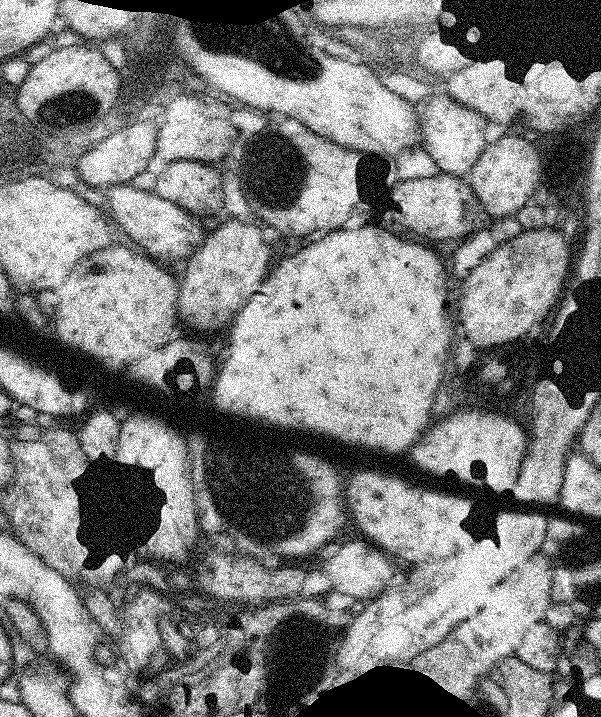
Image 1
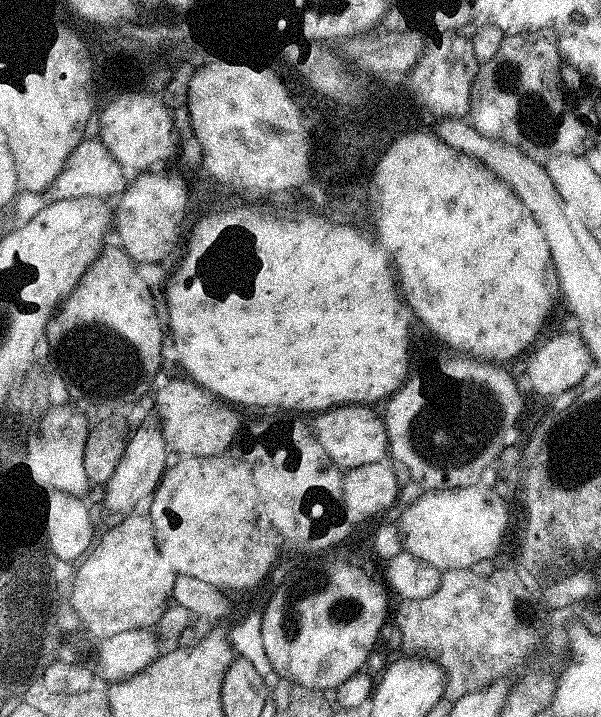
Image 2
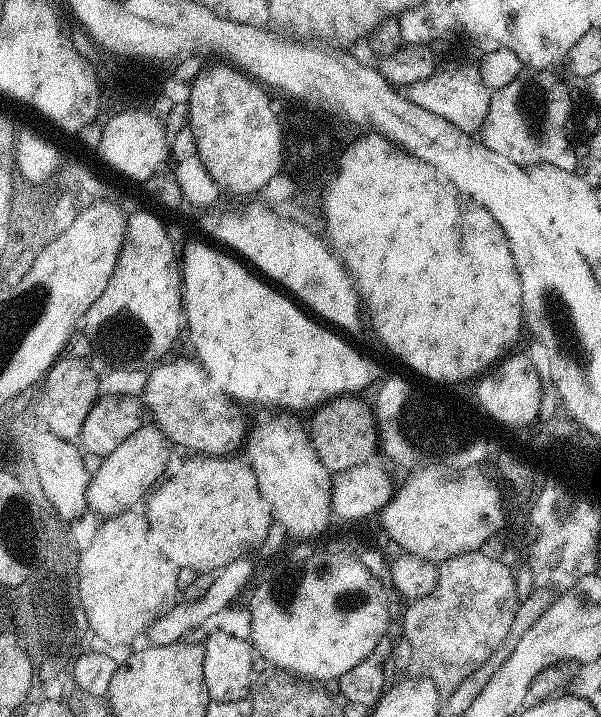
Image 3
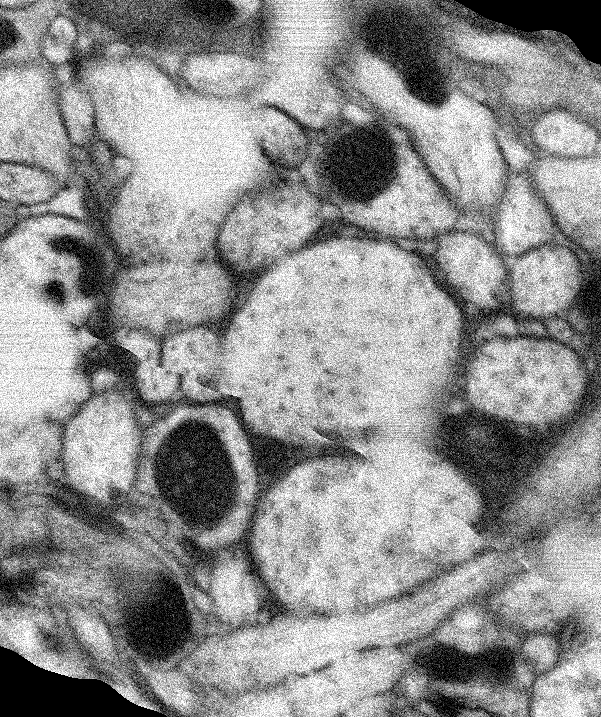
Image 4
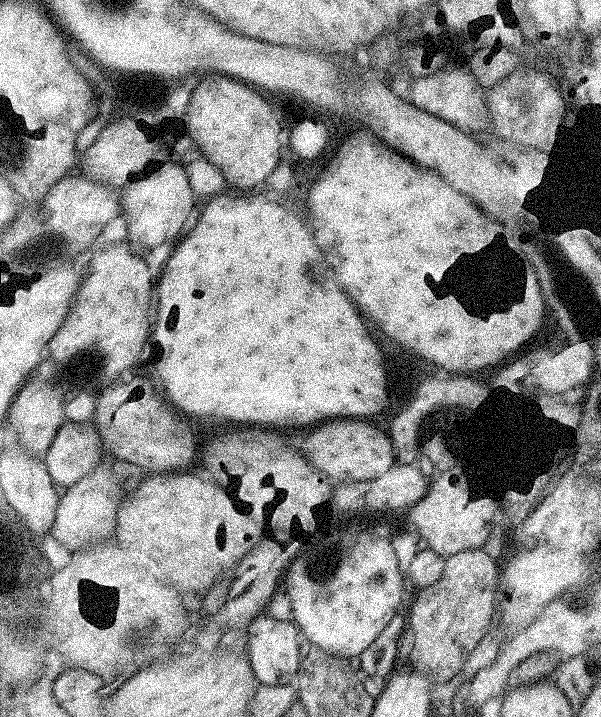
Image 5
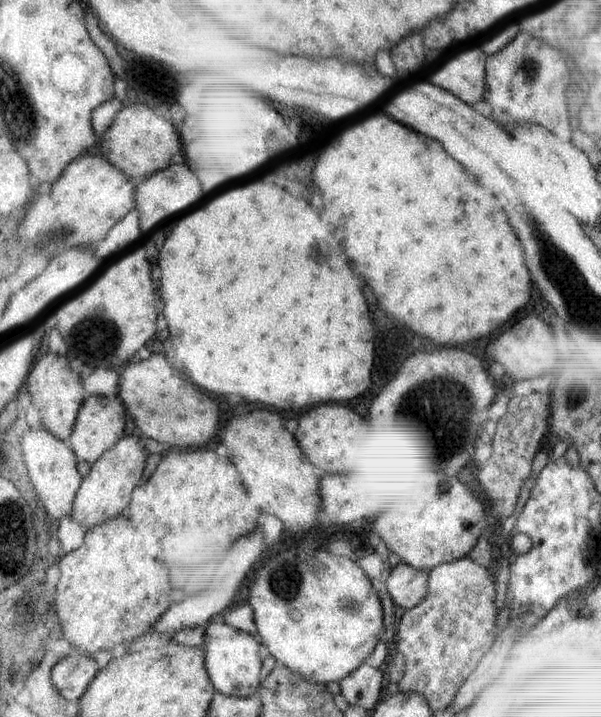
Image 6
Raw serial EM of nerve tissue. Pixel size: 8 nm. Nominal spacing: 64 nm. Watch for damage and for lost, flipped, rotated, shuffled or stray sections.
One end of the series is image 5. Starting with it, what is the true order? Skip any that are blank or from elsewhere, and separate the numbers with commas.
5, 6, 3, 1, 4, 2

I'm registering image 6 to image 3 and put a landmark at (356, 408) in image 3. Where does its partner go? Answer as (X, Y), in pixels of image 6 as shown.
(347, 417)

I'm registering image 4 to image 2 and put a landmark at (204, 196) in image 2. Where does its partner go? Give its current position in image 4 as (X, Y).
(475, 323)

